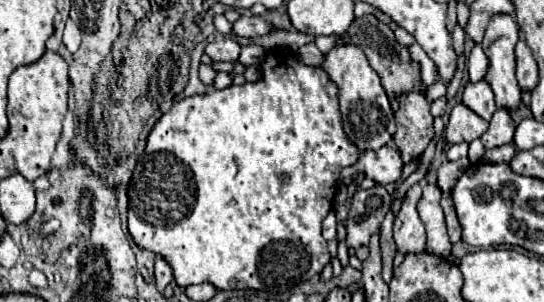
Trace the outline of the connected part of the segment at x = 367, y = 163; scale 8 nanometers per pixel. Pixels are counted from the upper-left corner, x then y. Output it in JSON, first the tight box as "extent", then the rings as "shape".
{"extent":[341,146,403,186],"shape":[[[383,146],[377,152],[361,152],[359,162],[341,172],[341,180],[343,180],[343,184],[349,184],[349,180],[355,174],[365,172],[367,178],[375,180],[381,186],[387,186],[387,184],[393,184],[399,180],[401,170],[403,170],[403,162],[401,162],[399,152],[395,148]]]}

